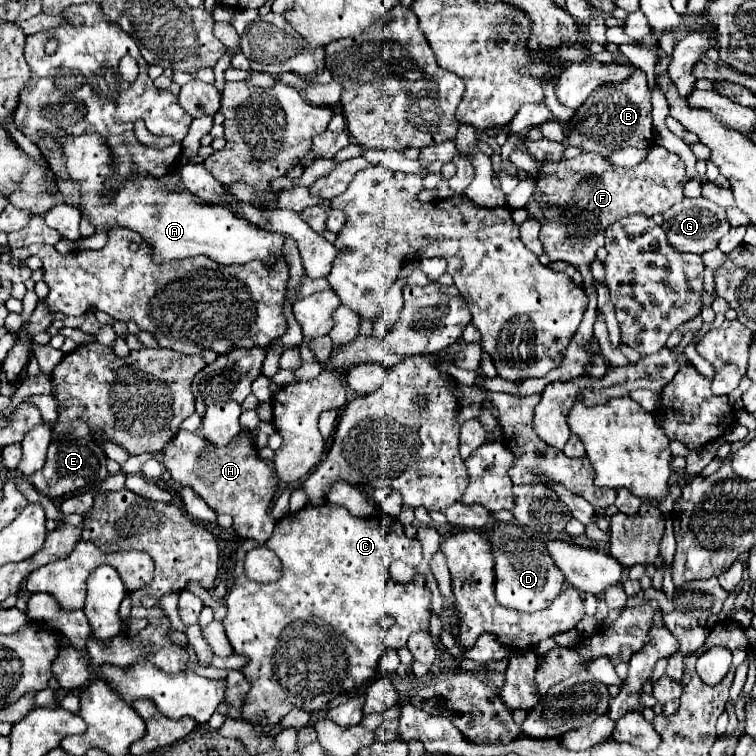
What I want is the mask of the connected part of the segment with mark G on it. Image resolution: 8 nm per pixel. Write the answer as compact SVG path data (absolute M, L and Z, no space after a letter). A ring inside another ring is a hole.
M685 198L683 202L677 202L673 208L669 208L669 212L663 214L661 226L665 228L669 244L677 248L677 252L693 252L693 254L703 254L707 250L717 248L721 236L725 236L729 230L721 208L707 198L695 198L695 200Z

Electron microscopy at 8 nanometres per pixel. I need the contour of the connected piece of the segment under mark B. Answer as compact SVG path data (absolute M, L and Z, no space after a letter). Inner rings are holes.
M639 70L621 84L605 84L597 88L577 110L573 118L573 132L575 126L583 152L609 156L611 152L629 146L641 150L649 148L653 144L653 128L651 128L651 92L647 76Z

